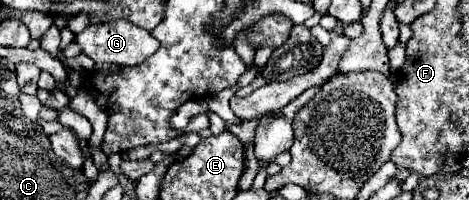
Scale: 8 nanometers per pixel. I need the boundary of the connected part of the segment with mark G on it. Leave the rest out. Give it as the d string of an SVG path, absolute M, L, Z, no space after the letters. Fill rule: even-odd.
M111 20L105 24L87 26L81 34L77 34L77 44L83 46L83 52L95 64L119 64L119 66L137 66L159 48L159 42L151 36L151 32L141 30L125 20Z

